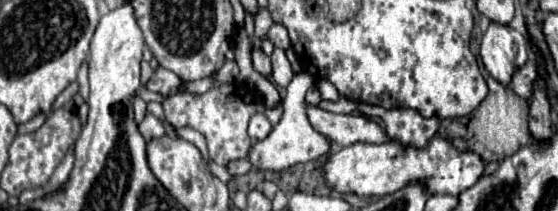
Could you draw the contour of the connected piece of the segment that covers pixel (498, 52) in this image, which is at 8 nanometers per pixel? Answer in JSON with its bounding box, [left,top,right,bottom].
[480,22,528,86]

